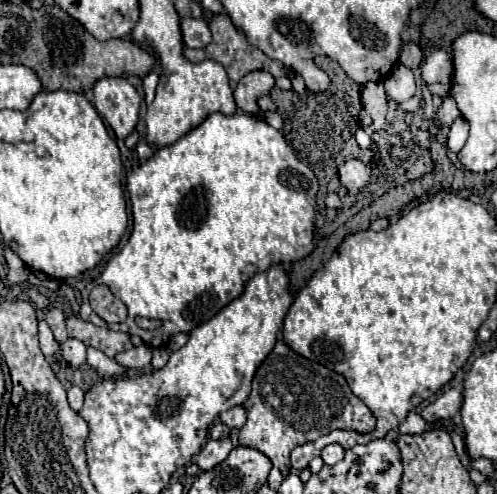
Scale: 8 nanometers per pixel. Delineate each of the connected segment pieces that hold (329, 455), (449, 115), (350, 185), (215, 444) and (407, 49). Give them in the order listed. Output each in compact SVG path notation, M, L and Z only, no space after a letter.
M330 444L322 450L322 460L328 464L328 466L334 466L338 464L340 460L344 458L344 448L340 444Z
M448 96L444 98L444 102L438 106L438 120L442 126L450 126L456 118L460 116L460 110L456 108L456 102Z
M348 160L338 170L338 174L340 174L340 182L346 186L346 190L350 194L360 192L372 180L372 168L366 166L364 162L360 162L360 160Z
M226 438L226 440L208 440L206 446L202 448L200 456L196 458L196 464L202 470L212 470L216 464L220 464L222 460L228 458L230 450L232 450L230 438Z
M408 42L408 44L404 44L404 48L402 48L402 54L400 54L400 62L404 64L404 66L408 66L408 68L418 68L420 66L420 62L422 62L422 50L418 50L418 46L414 44L414 42Z

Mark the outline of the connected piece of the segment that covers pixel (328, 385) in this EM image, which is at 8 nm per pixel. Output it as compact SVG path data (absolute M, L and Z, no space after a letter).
M278 338L274 350L256 370L252 394L244 402L244 408L248 422L240 428L240 444L258 448L284 476L290 472L290 452L298 444L316 440L336 428L372 432L376 424L368 406L354 396L352 390L348 392L348 382L344 376L334 372L332 384L332 370L300 356L282 338Z

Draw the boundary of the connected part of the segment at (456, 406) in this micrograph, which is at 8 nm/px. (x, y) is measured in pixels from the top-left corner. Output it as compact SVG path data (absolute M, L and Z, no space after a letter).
M450 388L440 398L436 398L432 404L428 404L420 414L426 422L434 422L438 418L454 418L462 406L462 392L456 388Z

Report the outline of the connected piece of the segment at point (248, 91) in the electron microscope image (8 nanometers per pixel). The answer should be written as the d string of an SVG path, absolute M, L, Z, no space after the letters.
M254 70L254 72L248 72L240 82L238 86L234 88L234 100L236 100L236 106L242 108L244 112L248 114L254 114L254 116L260 116L260 108L256 104L258 96L262 94L268 94L270 90L274 88L274 76L266 70Z

